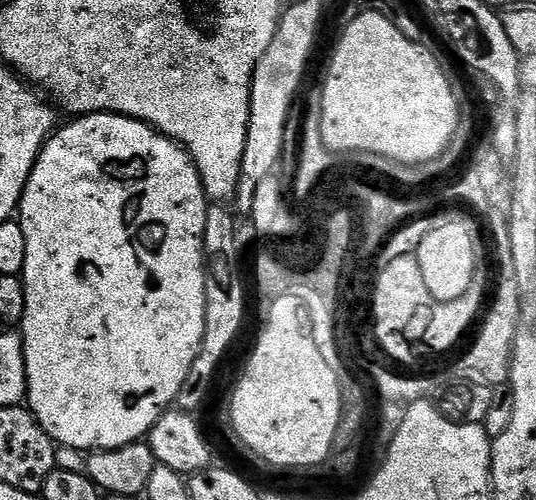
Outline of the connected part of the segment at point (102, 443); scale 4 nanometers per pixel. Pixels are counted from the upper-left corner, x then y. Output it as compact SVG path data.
M92 112L79 115L71 120L74 121L71 124L64 125L63 128L61 125L43 146L42 152L34 164L32 174L24 186L22 200L18 204L16 219L24 230L24 242L28 245L28 258L24 262L24 270L21 275L24 282L24 318L20 325L20 335L24 346L24 358L26 359L26 400L30 411L34 413L42 429L52 437L55 445L72 446L77 452L89 454L103 452L104 450L116 450L120 446L136 444L143 438L149 437L158 419L177 401L180 386L184 386L184 378L188 378L188 370L192 370L192 362L196 362L196 354L200 354L200 346L206 333L206 255L202 253L202 239L204 238L208 197L193 158L182 149L180 144L174 140L169 140L164 133L158 132L151 124L145 124L136 118L117 116L114 112Z

